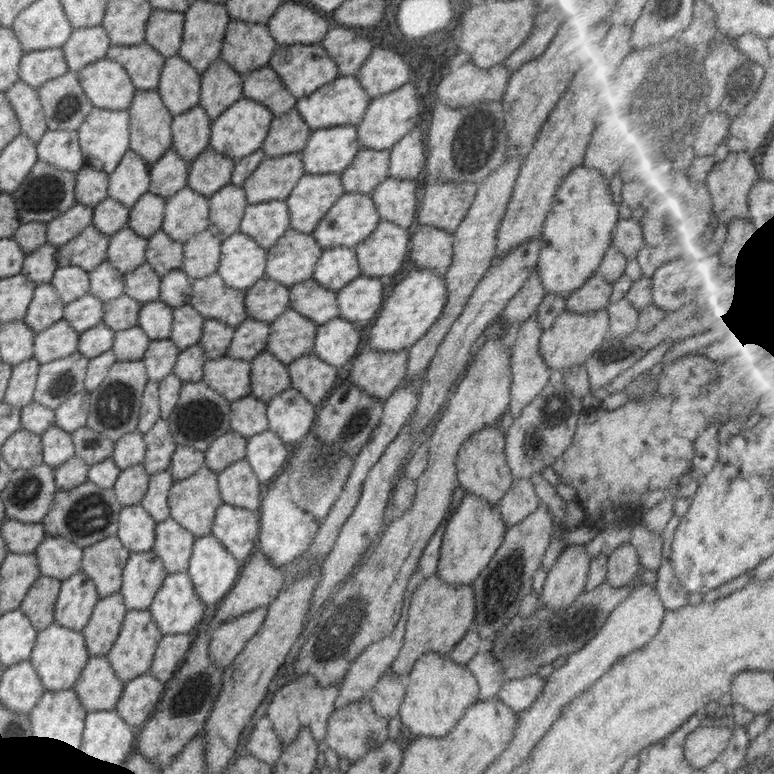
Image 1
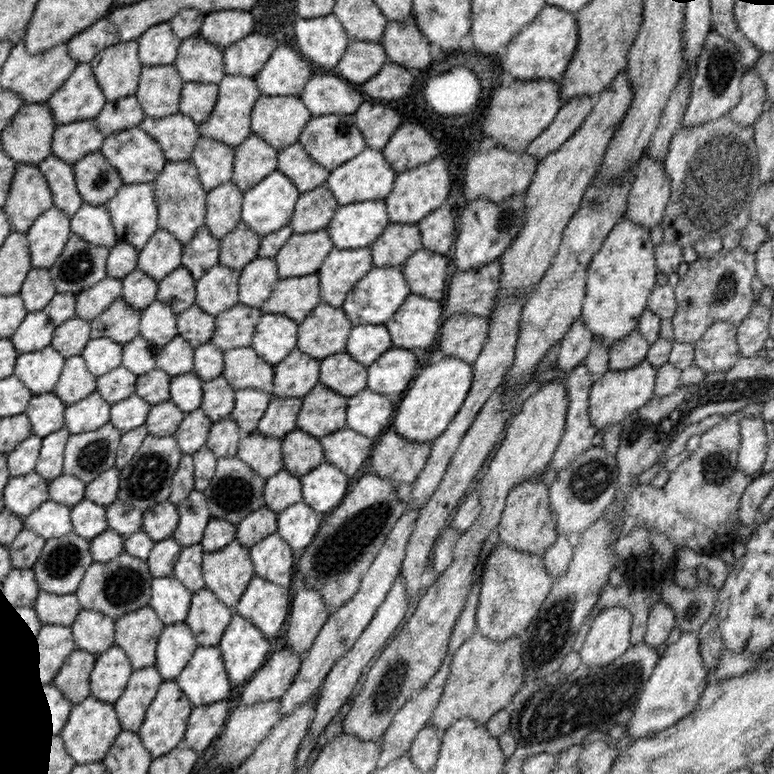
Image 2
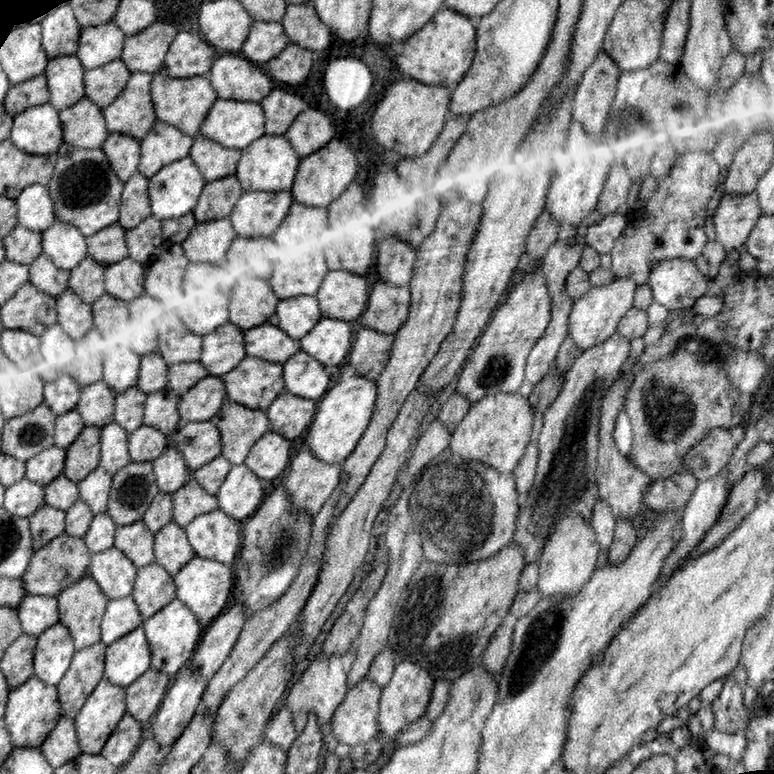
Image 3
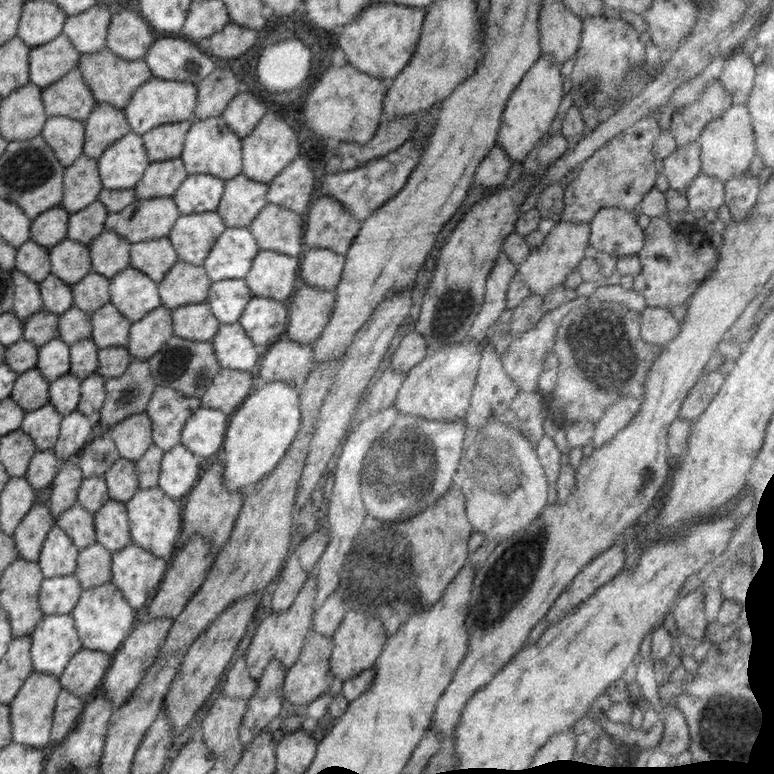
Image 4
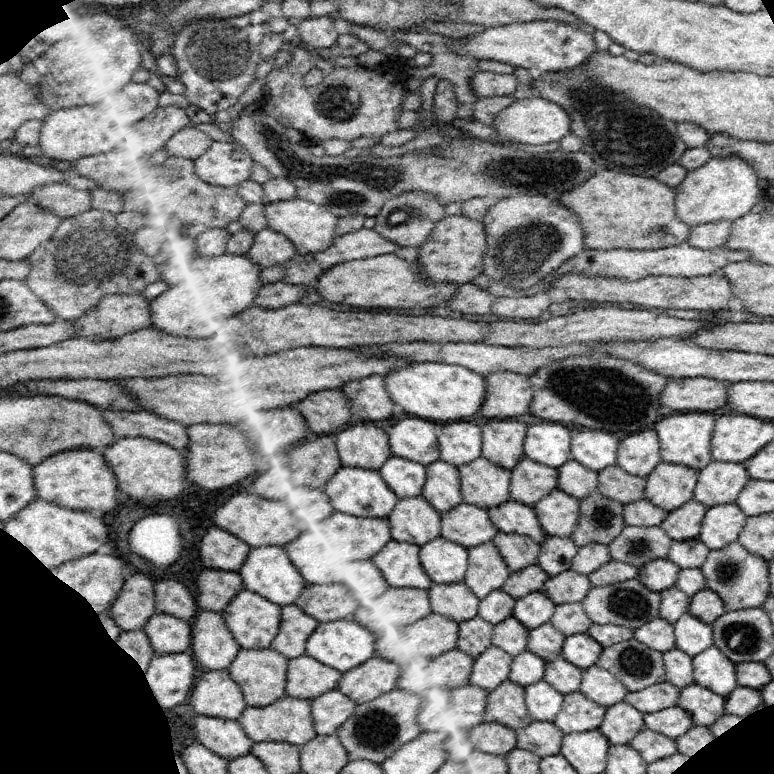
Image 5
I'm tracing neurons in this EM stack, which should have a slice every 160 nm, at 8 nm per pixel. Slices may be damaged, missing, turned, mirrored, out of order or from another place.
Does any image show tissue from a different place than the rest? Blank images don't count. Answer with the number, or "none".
none

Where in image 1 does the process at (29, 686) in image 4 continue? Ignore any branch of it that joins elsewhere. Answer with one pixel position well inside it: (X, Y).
(132, 656)

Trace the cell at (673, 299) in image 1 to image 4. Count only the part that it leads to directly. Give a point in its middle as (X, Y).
(613, 231)

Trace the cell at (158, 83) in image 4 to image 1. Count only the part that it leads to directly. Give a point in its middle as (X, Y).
(302, 68)

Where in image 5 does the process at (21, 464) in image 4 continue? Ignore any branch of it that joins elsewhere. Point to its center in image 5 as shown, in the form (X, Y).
(630, 604)

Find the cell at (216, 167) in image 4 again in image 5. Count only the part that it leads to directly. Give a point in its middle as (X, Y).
(270, 571)

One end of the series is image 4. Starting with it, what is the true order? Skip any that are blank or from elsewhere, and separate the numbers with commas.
4, 3, 5, 2, 1

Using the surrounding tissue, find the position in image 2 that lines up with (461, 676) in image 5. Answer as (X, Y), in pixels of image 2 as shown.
(155, 300)

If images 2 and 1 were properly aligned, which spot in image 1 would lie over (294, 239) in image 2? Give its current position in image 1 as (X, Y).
(251, 168)

